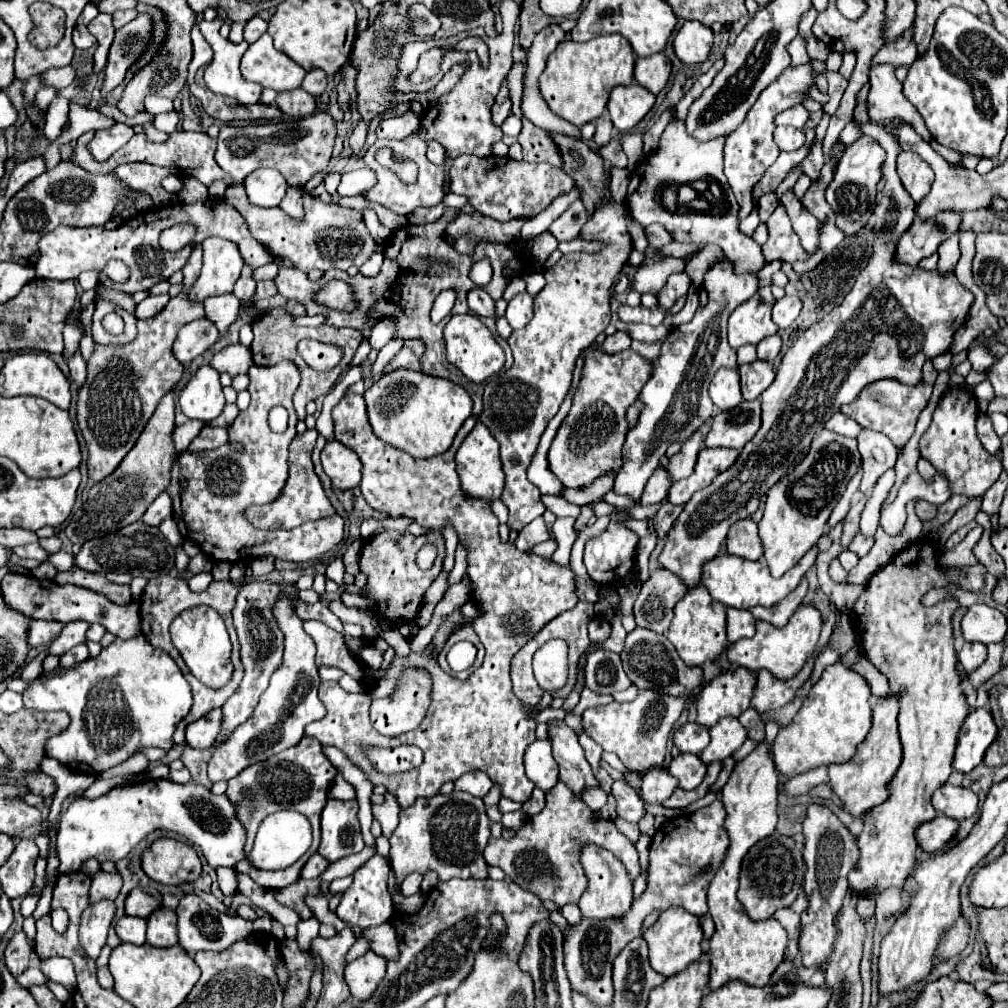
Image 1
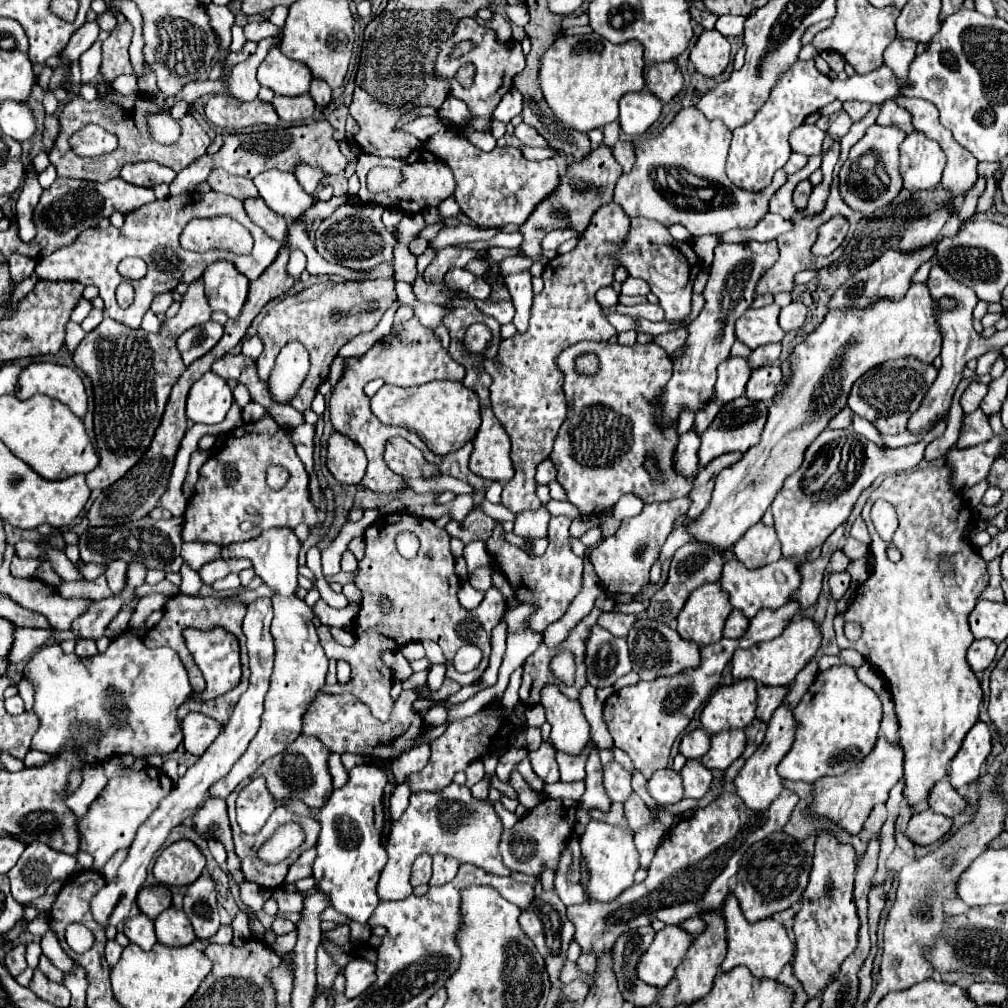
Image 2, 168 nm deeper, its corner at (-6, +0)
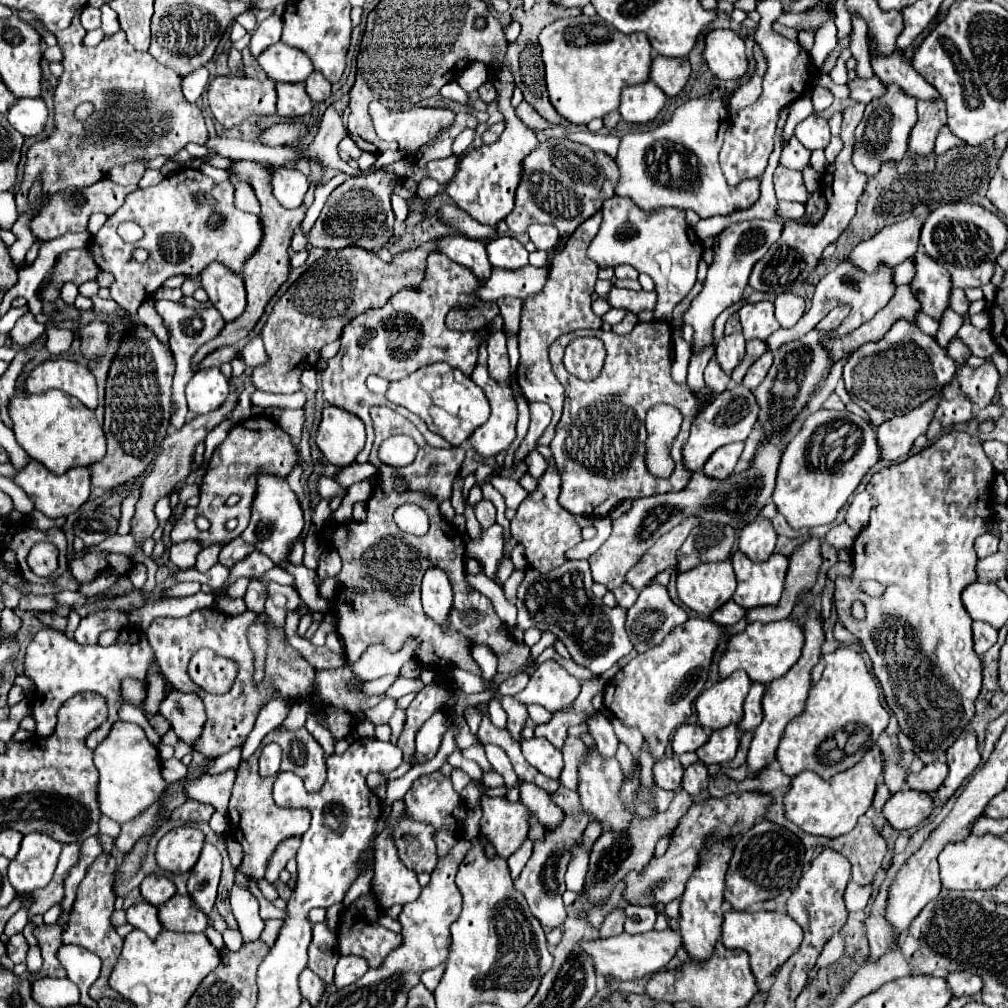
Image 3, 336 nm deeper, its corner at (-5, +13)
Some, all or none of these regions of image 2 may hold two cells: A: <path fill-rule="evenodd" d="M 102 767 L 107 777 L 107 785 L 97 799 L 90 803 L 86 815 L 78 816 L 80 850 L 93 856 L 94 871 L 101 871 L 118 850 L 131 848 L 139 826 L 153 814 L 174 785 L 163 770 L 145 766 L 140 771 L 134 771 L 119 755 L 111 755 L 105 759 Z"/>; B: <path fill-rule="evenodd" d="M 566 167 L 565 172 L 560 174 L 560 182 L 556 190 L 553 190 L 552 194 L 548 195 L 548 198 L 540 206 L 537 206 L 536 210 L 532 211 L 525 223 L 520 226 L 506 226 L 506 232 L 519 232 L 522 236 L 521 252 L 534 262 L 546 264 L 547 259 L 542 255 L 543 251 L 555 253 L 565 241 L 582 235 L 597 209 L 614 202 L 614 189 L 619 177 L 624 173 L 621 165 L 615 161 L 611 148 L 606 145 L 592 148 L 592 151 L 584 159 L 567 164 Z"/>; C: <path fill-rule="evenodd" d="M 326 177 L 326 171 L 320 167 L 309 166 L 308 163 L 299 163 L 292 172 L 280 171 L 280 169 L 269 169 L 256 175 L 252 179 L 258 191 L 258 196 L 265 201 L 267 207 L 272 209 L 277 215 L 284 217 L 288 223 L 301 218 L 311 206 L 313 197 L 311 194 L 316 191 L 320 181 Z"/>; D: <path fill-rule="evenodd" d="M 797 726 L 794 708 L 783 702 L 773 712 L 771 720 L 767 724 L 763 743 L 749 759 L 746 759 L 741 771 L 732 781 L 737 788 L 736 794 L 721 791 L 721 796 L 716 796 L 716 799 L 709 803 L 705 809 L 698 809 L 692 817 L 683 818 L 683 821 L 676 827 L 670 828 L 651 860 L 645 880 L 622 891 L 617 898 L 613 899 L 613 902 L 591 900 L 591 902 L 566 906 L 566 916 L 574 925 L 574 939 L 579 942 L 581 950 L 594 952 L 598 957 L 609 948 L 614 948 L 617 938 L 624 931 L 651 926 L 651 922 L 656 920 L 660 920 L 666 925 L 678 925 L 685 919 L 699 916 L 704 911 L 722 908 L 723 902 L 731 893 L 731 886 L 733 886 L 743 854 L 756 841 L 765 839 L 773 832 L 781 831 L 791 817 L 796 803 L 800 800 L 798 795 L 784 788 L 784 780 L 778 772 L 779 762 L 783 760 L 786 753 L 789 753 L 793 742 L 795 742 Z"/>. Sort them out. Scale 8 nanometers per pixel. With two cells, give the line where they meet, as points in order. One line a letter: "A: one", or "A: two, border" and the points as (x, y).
A: one
B: two, border (577, 236), (571, 229), (551, 230), (540, 241), (539, 246), (543, 250)
C: two, border (292, 171), (300, 186), (310, 194)
D: two, border (784, 788), (764, 810), (750, 809), (736, 793)

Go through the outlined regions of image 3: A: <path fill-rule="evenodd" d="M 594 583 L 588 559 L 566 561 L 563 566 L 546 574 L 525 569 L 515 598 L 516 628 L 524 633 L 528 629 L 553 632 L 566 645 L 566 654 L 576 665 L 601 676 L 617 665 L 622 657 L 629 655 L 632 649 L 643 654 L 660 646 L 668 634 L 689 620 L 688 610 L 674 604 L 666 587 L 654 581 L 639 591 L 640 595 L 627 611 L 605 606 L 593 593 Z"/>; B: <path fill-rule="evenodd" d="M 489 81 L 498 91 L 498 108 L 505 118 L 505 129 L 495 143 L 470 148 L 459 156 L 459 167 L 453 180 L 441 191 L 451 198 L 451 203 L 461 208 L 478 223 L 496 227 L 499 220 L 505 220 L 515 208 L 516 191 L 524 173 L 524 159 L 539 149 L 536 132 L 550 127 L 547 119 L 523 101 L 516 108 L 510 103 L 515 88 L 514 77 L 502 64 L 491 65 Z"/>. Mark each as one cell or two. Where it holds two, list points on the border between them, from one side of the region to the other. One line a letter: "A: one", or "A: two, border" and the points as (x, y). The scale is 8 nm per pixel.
A: two, border (627, 611), (624, 629), (633, 648)
B: two, border (515, 108), (515, 115), (535, 133)

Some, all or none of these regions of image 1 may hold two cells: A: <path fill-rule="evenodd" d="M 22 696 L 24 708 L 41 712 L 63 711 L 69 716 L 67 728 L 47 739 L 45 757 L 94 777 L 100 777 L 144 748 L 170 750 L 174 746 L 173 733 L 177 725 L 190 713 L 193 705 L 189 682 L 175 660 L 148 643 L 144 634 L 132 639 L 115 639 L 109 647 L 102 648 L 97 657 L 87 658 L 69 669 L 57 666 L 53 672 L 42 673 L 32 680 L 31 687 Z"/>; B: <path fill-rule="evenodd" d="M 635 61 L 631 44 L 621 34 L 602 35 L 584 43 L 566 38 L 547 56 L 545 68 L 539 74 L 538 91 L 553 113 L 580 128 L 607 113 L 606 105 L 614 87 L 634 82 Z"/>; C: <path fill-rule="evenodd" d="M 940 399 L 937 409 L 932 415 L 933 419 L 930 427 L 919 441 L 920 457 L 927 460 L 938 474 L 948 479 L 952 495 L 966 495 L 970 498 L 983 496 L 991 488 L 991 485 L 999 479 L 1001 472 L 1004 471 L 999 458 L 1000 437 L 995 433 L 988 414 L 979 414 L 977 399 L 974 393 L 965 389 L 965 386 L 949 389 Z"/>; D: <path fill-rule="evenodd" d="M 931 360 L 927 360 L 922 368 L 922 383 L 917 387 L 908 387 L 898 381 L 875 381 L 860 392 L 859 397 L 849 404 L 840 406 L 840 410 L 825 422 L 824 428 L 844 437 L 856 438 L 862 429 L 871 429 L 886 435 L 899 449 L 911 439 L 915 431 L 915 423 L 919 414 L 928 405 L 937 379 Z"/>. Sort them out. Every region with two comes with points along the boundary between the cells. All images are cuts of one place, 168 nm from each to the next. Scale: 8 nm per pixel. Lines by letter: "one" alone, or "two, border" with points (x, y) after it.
A: one
B: one
C: two, border (978, 413), (975, 419), (976, 436), (980, 444), (988, 452), (998, 455)
D: two, border (839, 411), (846, 416), (850, 416), (863, 428)

